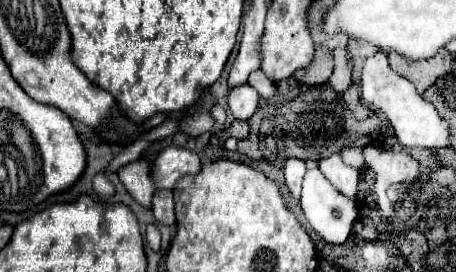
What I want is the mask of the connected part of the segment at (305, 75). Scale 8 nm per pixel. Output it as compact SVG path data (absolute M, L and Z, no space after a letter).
M317 47L315 49L315 57L313 57L313 63L305 69L299 69L295 71L293 75L305 83L305 85L323 85L329 81L333 73L333 53L327 49L327 47Z

